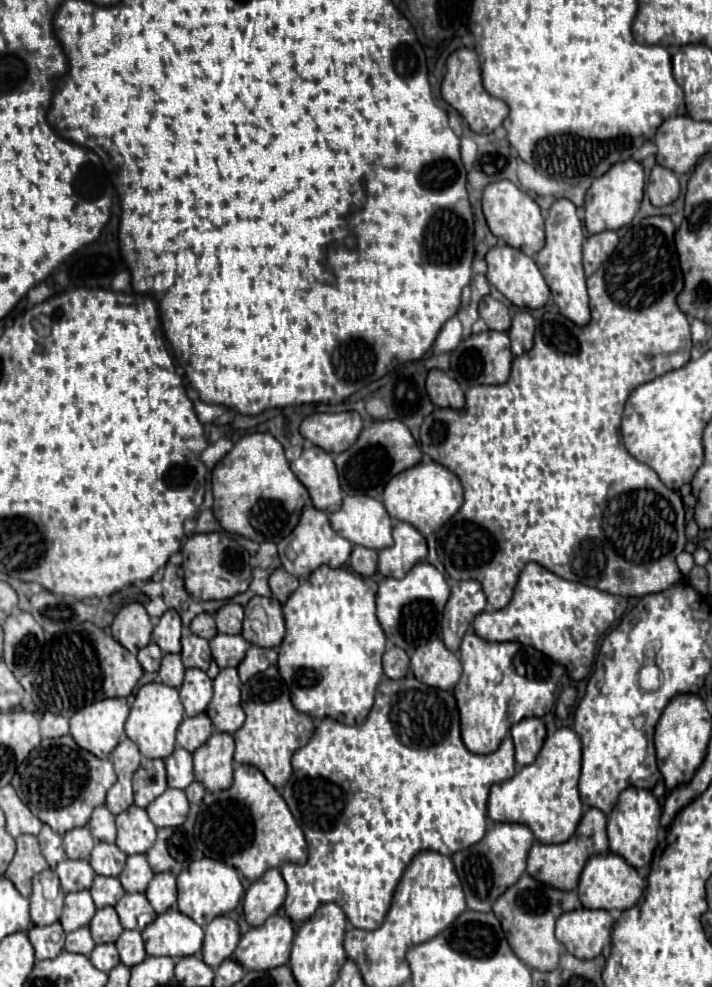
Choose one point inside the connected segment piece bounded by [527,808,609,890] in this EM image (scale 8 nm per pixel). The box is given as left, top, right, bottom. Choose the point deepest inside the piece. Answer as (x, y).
(559, 865)

